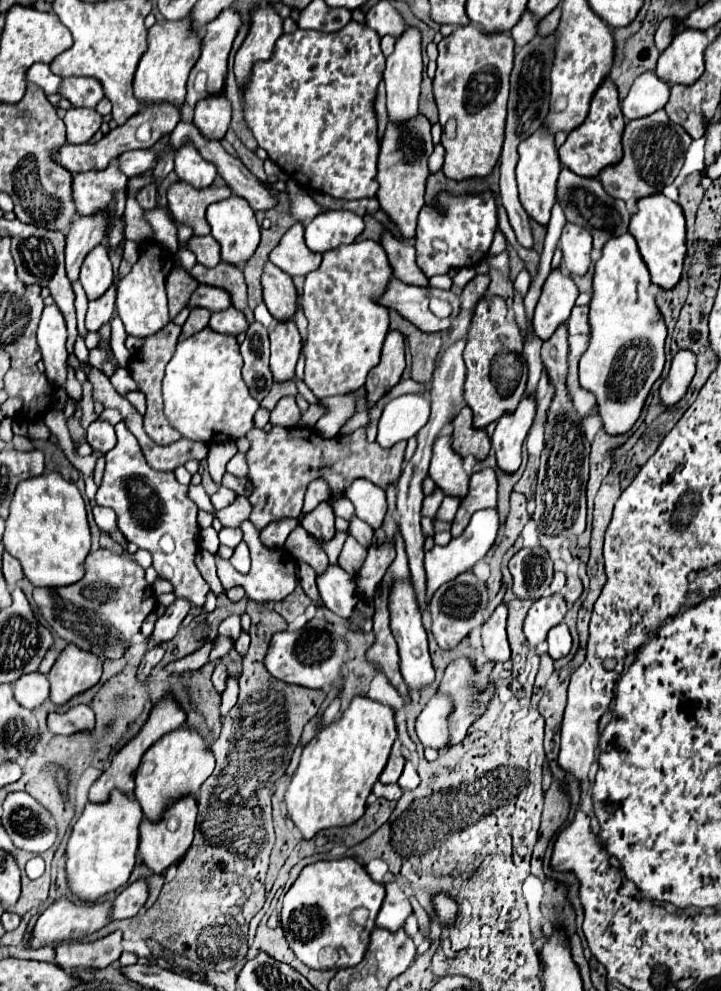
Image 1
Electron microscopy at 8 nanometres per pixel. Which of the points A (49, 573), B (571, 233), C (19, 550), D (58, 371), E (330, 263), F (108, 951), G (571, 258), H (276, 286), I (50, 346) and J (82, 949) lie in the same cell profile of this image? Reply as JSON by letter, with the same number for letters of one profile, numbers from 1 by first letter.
{"A":1,"B":2,"C":1,"D":3,"E":4,"F":5,"G":2,"H":6,"I":3,"J":5}

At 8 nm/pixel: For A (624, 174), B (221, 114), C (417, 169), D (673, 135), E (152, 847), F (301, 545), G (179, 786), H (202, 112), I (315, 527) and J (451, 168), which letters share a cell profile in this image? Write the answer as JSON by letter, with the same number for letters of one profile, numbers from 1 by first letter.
{"A":1,"B":2,"C":3,"D":1,"E":4,"F":5,"G":6,"H":2,"I":7,"J":8}

